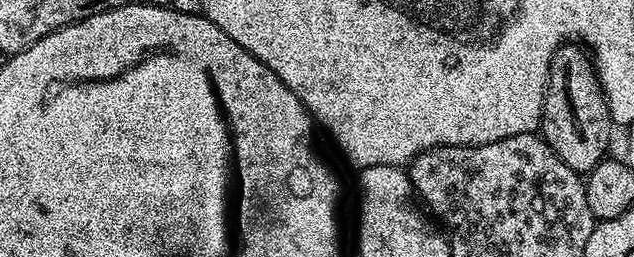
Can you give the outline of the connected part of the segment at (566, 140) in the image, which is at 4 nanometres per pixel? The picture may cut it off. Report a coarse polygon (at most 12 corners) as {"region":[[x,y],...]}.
{"region":[[581,45],[550,62],[540,137],[580,176],[612,119]]}

